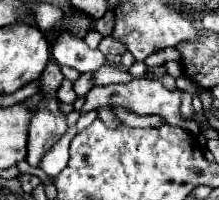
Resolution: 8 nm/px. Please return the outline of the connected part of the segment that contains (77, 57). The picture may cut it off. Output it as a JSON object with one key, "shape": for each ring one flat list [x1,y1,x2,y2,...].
{"shape":[[62,30,58,42,52,46,52,56,60,66,74,68,80,74,94,72,104,66,104,54,100,50,90,50,88,44,70,34,70,30]]}

